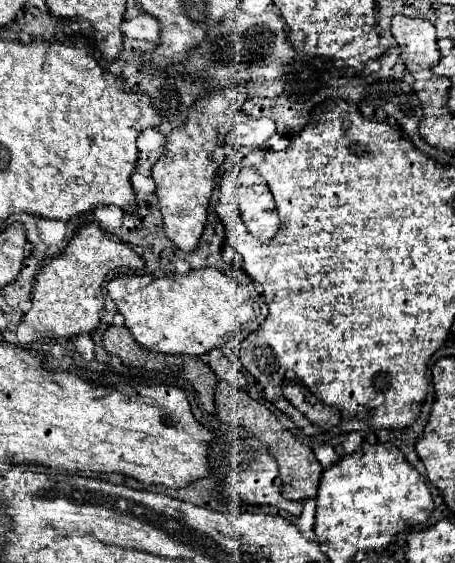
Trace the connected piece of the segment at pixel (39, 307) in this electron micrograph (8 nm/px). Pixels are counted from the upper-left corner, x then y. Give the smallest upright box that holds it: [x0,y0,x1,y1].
[17,222,145,344]

